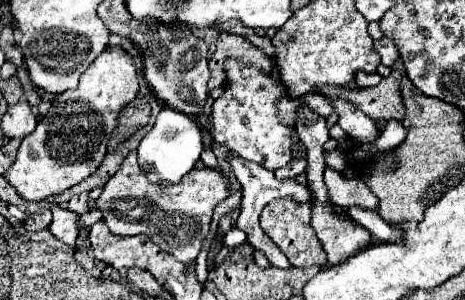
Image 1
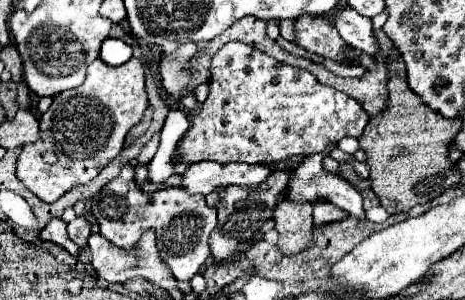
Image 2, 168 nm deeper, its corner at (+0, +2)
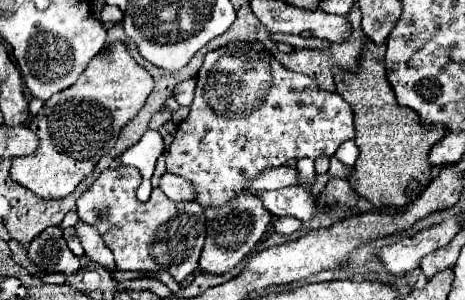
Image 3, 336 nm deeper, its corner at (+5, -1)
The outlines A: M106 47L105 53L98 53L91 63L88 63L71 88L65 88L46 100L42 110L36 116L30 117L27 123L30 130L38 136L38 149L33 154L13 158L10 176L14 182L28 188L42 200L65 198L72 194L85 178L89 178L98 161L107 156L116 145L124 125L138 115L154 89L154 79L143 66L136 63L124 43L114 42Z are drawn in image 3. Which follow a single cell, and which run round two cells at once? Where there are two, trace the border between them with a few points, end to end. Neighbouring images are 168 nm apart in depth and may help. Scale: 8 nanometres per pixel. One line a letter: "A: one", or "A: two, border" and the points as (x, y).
A: one

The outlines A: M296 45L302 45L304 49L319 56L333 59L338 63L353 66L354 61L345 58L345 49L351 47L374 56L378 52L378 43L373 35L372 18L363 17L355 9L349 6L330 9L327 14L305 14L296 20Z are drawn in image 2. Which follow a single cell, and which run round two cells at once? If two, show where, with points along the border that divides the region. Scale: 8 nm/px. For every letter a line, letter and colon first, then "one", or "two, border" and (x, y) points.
A: two, border (324, 14), (340, 38), (348, 46)

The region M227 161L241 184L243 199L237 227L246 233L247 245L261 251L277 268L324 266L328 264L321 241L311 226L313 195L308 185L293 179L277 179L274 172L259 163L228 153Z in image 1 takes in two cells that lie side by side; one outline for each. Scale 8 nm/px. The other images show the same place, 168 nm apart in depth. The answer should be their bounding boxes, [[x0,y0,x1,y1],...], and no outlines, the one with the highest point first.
[[227,153,313,268],[260,198,328,267]]

